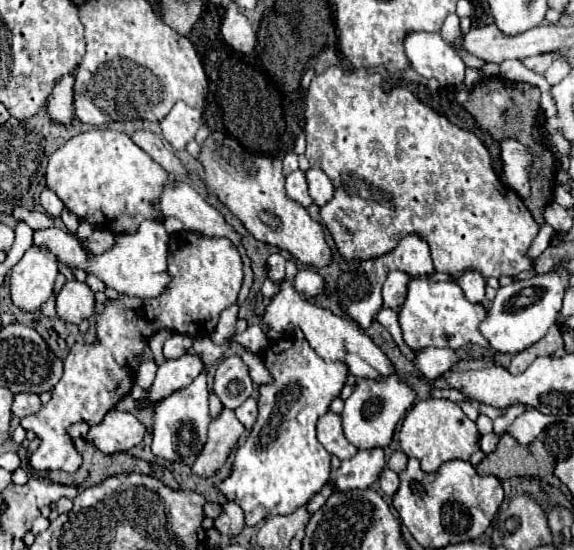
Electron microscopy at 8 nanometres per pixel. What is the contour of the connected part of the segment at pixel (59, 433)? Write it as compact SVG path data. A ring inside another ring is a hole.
M187 230L173 234L167 264L171 282L163 294L145 300L121 294L119 298L103 304L95 314L99 342L71 346L71 352L65 358L65 372L53 388L47 406L21 420L21 426L25 430L33 430L41 440L39 452L29 458L33 470L75 472L81 466L81 456L73 448L67 428L81 420L99 424L105 414L131 392L135 382L131 364L143 354L155 332L169 330L191 338L211 336L219 322L219 314L235 304L243 282L243 264L229 238L211 238Z

